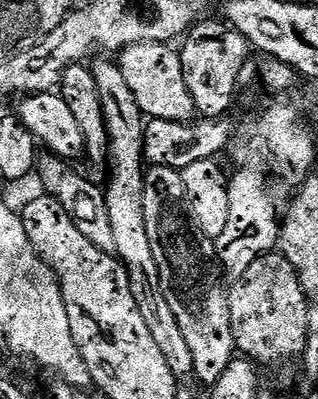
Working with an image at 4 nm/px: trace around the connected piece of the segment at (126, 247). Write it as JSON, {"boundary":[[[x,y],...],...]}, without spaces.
{"boundary":[[[101,57],[91,70],[95,77],[95,85],[99,89],[99,97],[105,114],[105,124],[109,134],[109,184],[103,190],[107,201],[107,213],[111,217],[111,230],[115,237],[116,256],[125,267],[131,285],[131,297],[135,297],[137,312],[143,316],[147,329],[155,345],[163,352],[167,366],[179,381],[193,375],[195,360],[191,358],[191,349],[179,329],[179,321],[175,321],[175,313],[171,313],[171,305],[167,305],[167,297],[163,297],[163,289],[159,281],[159,265],[155,265],[155,256],[151,253],[151,240],[147,238],[147,217],[143,217],[143,193],[145,192],[145,172],[147,164],[144,160],[143,137],[145,136],[146,116],[142,114],[136,103],[135,93],[127,87],[120,66],[116,62],[108,63],[108,58]]]}

